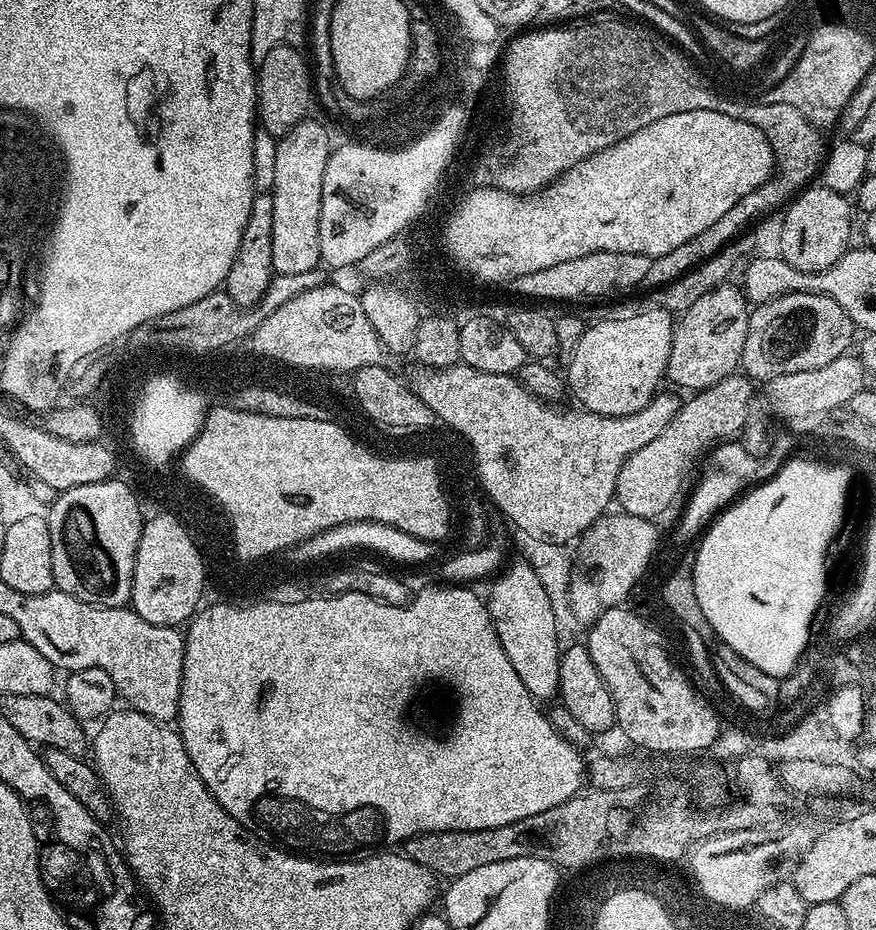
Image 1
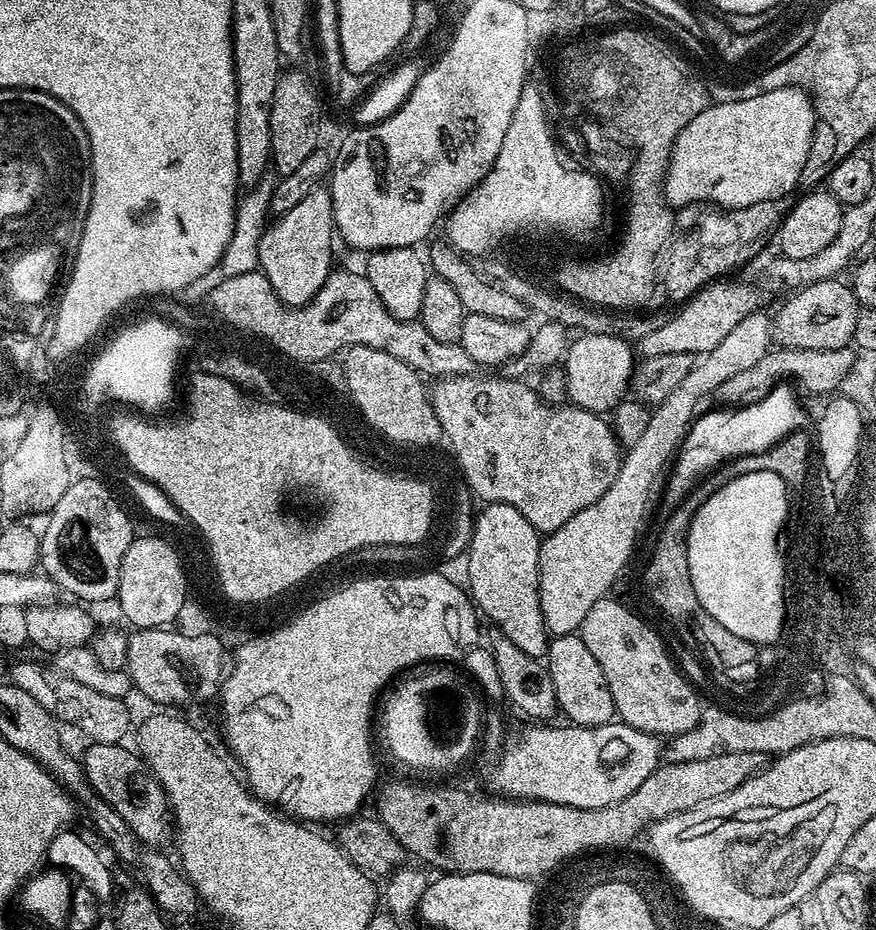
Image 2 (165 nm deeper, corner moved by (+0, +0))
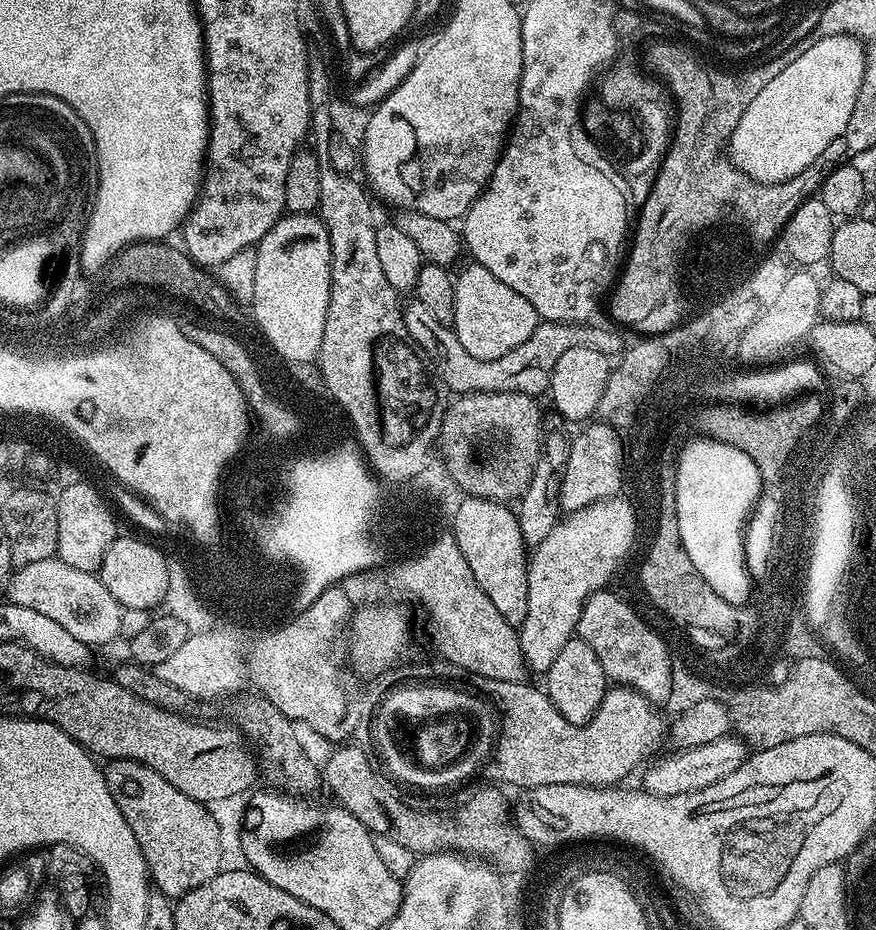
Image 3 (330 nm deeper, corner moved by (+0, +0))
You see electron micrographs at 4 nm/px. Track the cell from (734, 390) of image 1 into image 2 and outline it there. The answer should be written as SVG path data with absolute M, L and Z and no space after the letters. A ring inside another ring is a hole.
M776 346L769 350L760 361L754 362L754 366L750 366L750 370L742 370L739 374L726 378L726 382L722 382L722 386L718 386L715 399L721 400L719 403L724 406L743 406L758 403L760 399L766 398L777 385L783 385L785 382L791 382L798 387L804 384L805 389L823 391L832 388L832 385L836 384L836 381L840 380L840 377L845 376L845 374L853 375L853 367L856 364L855 355L857 356L857 353L851 347L839 348L838 350L806 350L805 348Z

